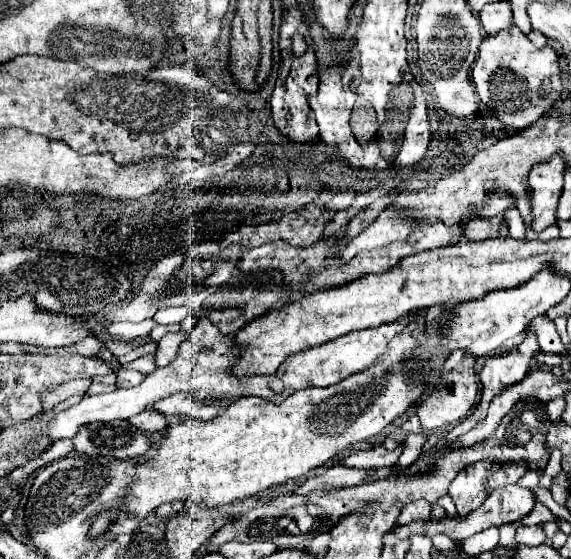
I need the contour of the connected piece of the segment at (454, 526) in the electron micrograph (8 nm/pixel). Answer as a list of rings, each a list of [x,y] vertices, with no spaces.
[[[506,485],[506,487],[500,487],[500,489],[494,489],[492,495],[474,511],[470,511],[468,515],[456,515],[456,517],[450,517],[450,515],[444,515],[440,519],[420,519],[420,521],[412,521],[410,525],[396,525],[394,527],[394,533],[398,539],[410,539],[414,535],[422,535],[422,537],[436,537],[436,535],[446,535],[450,537],[452,541],[456,543],[462,543],[466,541],[468,537],[472,537],[474,533],[478,531],[484,531],[488,527],[500,527],[500,525],[506,525],[506,523],[514,523],[514,521],[520,521],[524,519],[534,507],[534,495],[530,493],[530,489],[524,489],[524,487],[518,487],[518,485]]]

